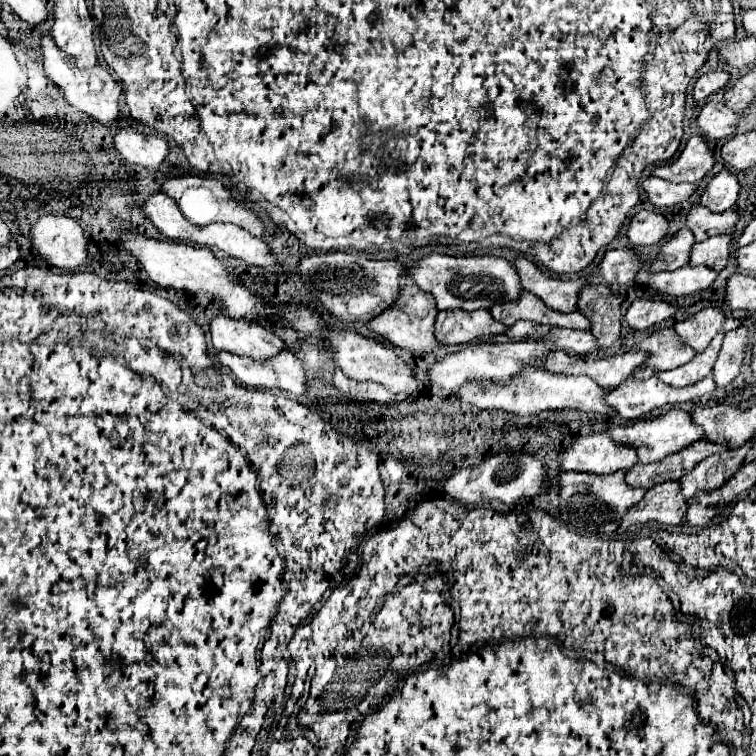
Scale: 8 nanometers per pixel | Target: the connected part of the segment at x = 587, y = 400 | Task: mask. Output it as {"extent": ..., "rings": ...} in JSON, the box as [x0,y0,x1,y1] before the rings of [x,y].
{"extent":[459,365,615,415],"rings":[[[525,365],[523,371],[517,373],[517,377],[513,377],[507,383],[479,383],[479,381],[471,381],[467,385],[461,387],[459,399],[465,403],[471,403],[481,409],[501,409],[501,411],[509,411],[515,415],[535,415],[541,411],[549,411],[549,409],[579,409],[579,411],[595,411],[595,413],[607,413],[607,415],[615,415],[613,409],[609,409],[603,401],[603,395],[609,389],[601,389],[593,379],[589,377],[573,377],[573,375],[555,375],[543,369],[535,369],[531,365]]]}

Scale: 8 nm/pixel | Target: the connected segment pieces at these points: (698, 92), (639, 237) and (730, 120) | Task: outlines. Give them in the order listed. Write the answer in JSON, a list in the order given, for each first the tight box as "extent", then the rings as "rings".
[{"extent":[693,71,731,101],"rings":[[[709,71],[709,73],[701,75],[701,77],[697,77],[695,87],[693,87],[693,97],[695,97],[695,101],[701,101],[701,99],[705,99],[707,95],[717,93],[719,89],[723,89],[723,87],[729,83],[729,77],[731,77],[731,75],[725,73],[725,71]]]},{"extent":[627,209,667,245],"rings":[[[641,209],[629,219],[627,239],[633,245],[659,243],[665,237],[665,233],[667,233],[667,219],[661,213]]]},{"extent":[697,101,739,141],"rings":[[[709,101],[707,105],[703,105],[697,117],[697,125],[701,133],[711,141],[727,139],[729,135],[733,135],[737,129],[737,121],[739,115],[721,101]]]}]

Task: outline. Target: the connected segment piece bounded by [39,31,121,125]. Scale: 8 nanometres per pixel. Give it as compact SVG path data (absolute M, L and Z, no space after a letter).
M41 31L39 39L41 39L41 53L43 53L43 63L45 63L45 73L63 91L65 99L73 107L77 107L79 111L83 111L89 117L101 121L103 125L117 125L117 119L119 119L117 101L119 101L119 95L121 95L121 85L109 75L109 71L101 65L81 69L81 67L77 67L77 63L71 55L67 55L65 51L61 51L57 47L57 43L51 39L49 33Z

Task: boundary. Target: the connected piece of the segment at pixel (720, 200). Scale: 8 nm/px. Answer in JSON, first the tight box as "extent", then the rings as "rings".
{"extent":[699,171,739,211],"rings":[[[719,171],[713,175],[705,187],[705,191],[699,197],[699,205],[713,209],[713,211],[727,211],[735,205],[739,195],[739,183],[733,173]]]}

